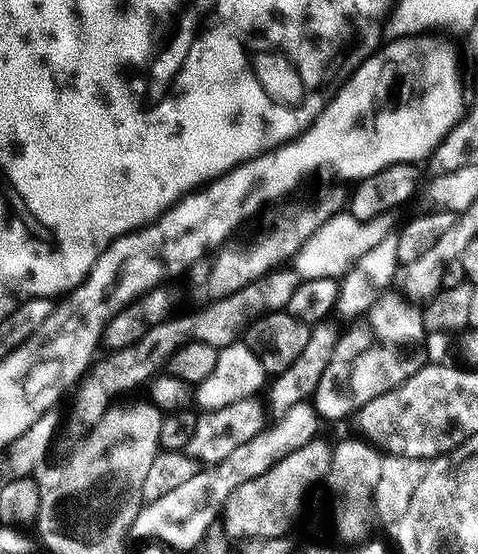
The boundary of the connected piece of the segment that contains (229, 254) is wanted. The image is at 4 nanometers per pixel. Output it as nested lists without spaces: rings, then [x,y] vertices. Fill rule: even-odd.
[[[333,187],[318,203],[309,203],[306,207],[301,207],[298,211],[293,211],[290,215],[285,215],[270,231],[262,233],[258,239],[250,241],[246,247],[225,247],[217,255],[217,260],[211,265],[211,275],[217,278],[216,298],[222,299],[231,293],[243,289],[251,281],[263,277],[274,269],[288,264],[296,255],[298,249],[303,246],[333,215],[342,214],[347,207],[347,191],[341,187]]]

